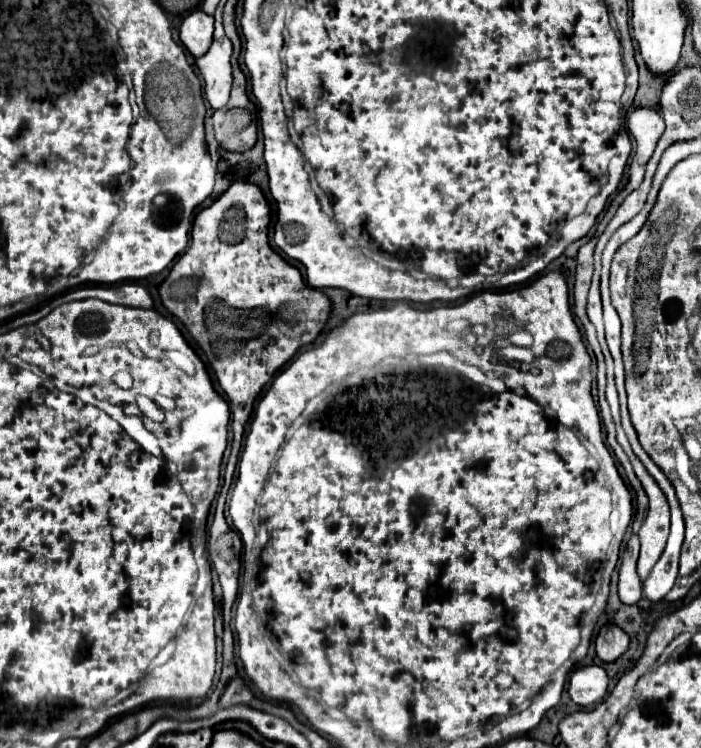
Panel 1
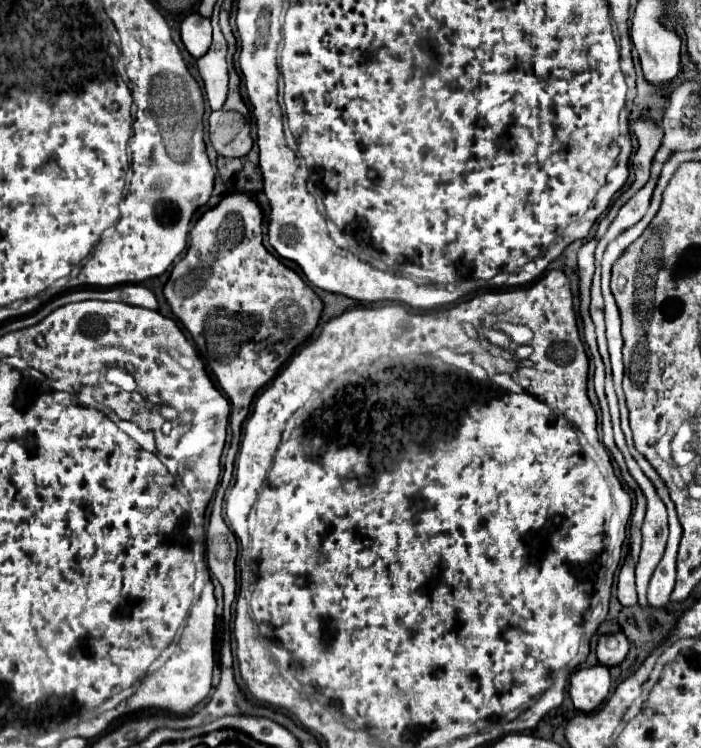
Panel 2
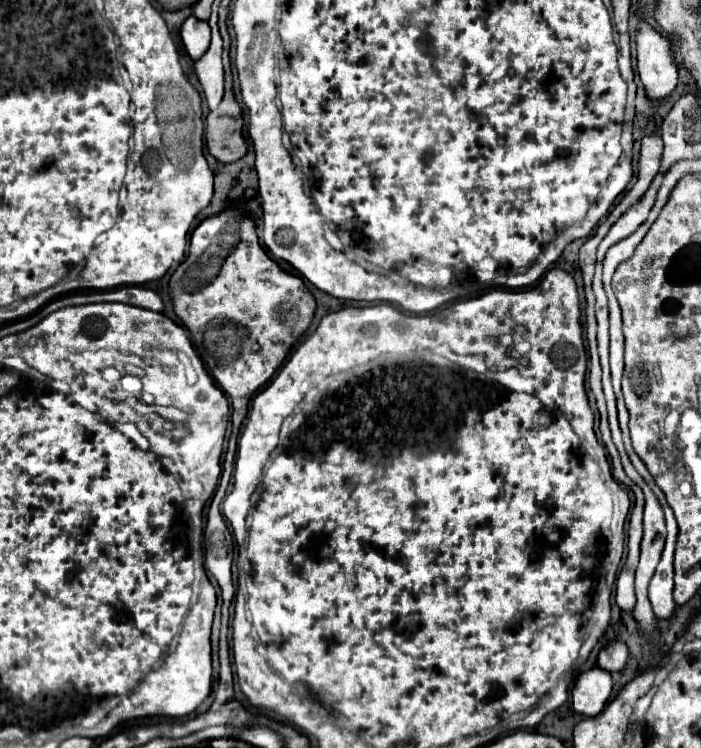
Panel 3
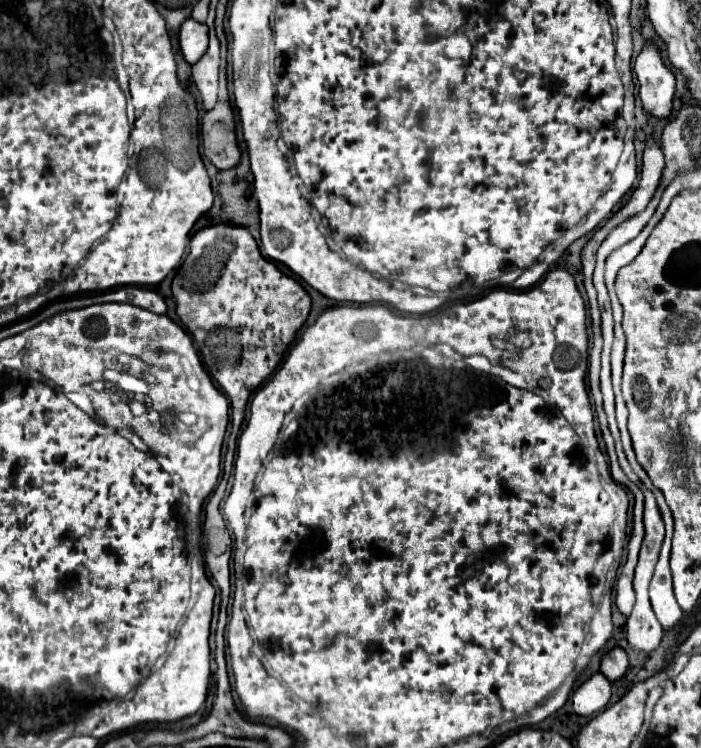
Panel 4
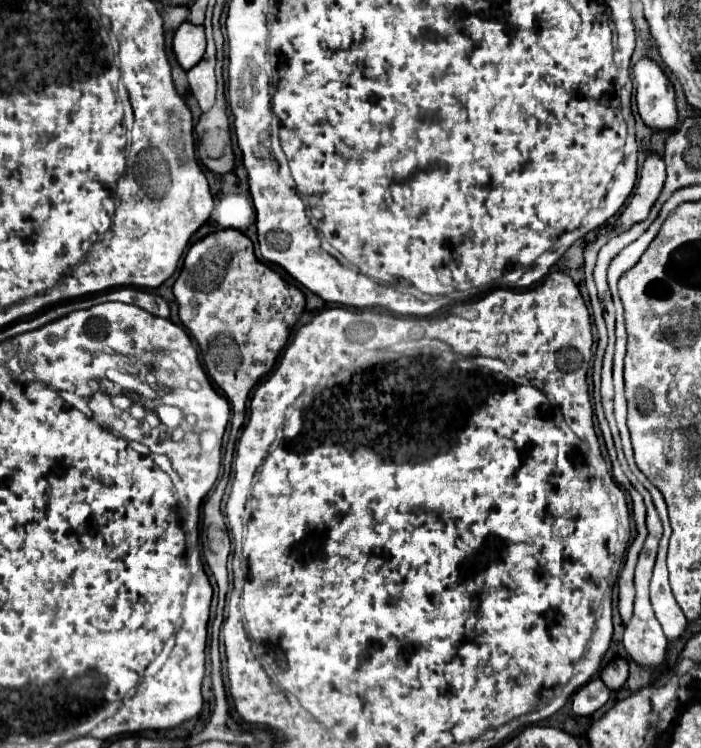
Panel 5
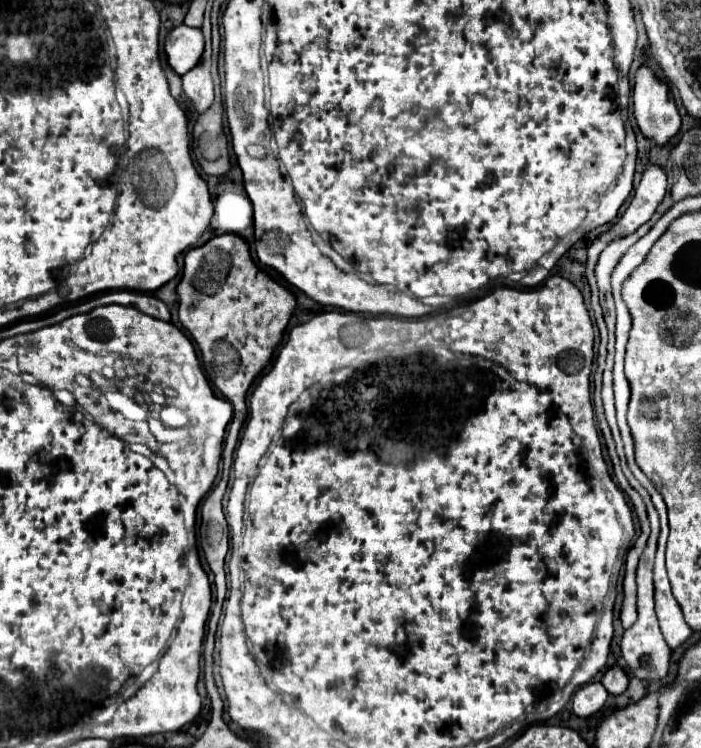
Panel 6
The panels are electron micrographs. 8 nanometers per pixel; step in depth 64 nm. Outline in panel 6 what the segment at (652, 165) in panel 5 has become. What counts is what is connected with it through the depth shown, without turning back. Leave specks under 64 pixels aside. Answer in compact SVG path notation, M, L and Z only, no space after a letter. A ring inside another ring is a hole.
M648 166L646 168L646 172L644 172L644 176L642 176L642 180L640 180L640 184L638 184L638 188L636 188L636 194L634 194L634 198L632 198L632 202L630 202L630 206L626 208L626 212L622 214L622 218L604 234L604 238L596 238L594 242L592 242L592 246L588 248L588 264L586 264L586 278L588 278L588 284L590 284L590 290L592 290L592 310L594 310L594 318L596 318L596 324L598 324L598 330L600 330L600 356L598 356L598 370L602 370L602 366L604 366L604 354L606 354L606 340L608 340L608 332L606 332L606 324L604 324L604 318L602 318L602 308L600 308L600 304L598 304L598 296L596 296L596 276L594 276L594 266L596 266L596 262L598 262L598 256L600 256L600 252L602 252L602 248L604 246L608 246L612 240L616 240L616 238L622 238L622 236L628 236L628 234L632 234L632 232L636 232L642 224L646 224L650 218L652 218L652 214L656 212L656 208L658 208L658 204L664 200L664 196L666 196L666 172L660 168L660 166Z

